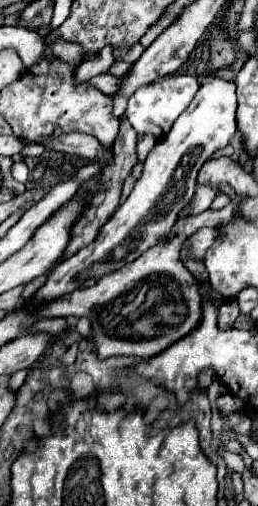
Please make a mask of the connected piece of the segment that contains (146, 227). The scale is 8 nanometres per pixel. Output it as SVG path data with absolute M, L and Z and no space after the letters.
M212 77L198 89L194 101L176 119L170 133L166 133L166 137L160 139L150 151L130 197L100 229L94 245L80 249L74 257L70 257L70 261L62 261L62 265L50 273L50 279L42 291L32 297L34 305L38 305L38 301L60 297L62 293L72 293L82 287L86 279L100 279L106 273L122 269L126 263L132 263L136 257L140 257L146 249L166 239L178 219L178 213L194 197L198 185L196 175L200 167L212 157L214 151L226 147L236 131L236 85L220 77Z

